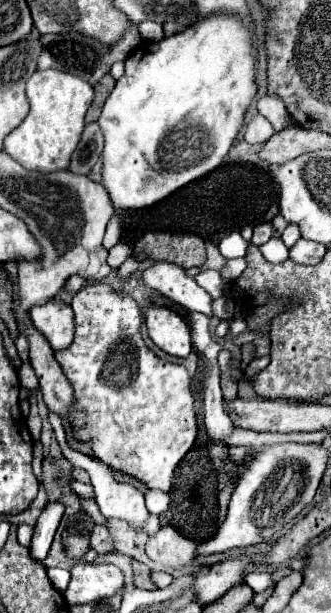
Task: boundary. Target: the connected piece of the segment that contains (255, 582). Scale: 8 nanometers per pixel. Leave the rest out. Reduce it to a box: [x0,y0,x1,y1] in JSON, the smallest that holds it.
[245,572,275,592]

